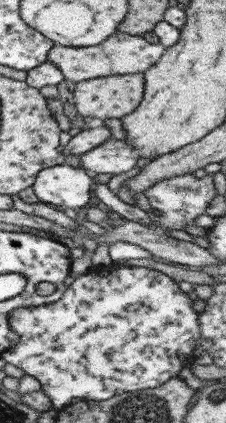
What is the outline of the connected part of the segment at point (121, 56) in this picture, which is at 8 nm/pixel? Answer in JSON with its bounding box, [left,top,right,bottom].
[47,33,166,83]

